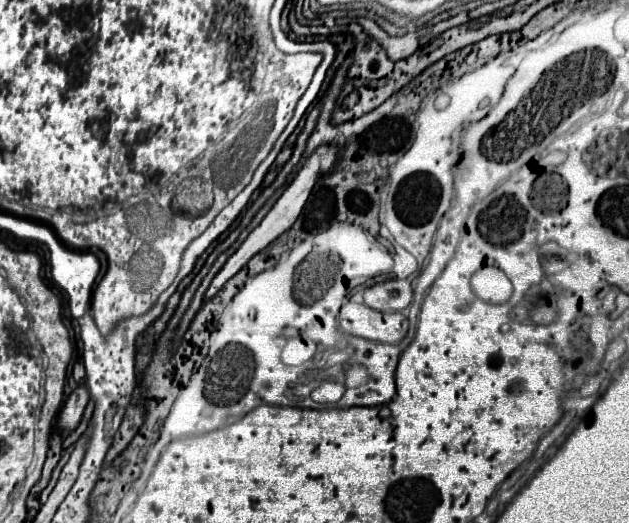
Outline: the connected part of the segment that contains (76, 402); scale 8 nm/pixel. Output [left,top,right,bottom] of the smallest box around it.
[57,381,89,435]

